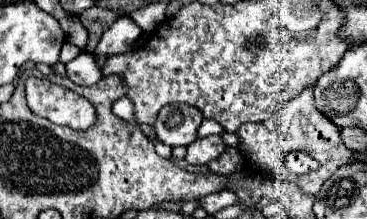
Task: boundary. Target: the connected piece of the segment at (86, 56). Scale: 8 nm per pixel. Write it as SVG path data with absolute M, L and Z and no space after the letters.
M79 53L65 67L67 67L67 77L77 85L95 85L103 79L101 67L95 63L95 57L91 53Z

